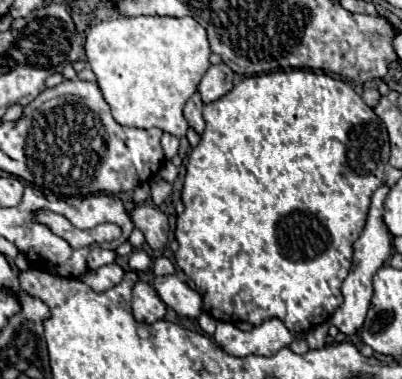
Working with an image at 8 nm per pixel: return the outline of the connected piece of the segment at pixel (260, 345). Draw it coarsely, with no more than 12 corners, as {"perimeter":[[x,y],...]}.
{"perimeter":[[278,318],[248,332],[218,322],[214,340],[228,354],[272,356],[294,336]]}

